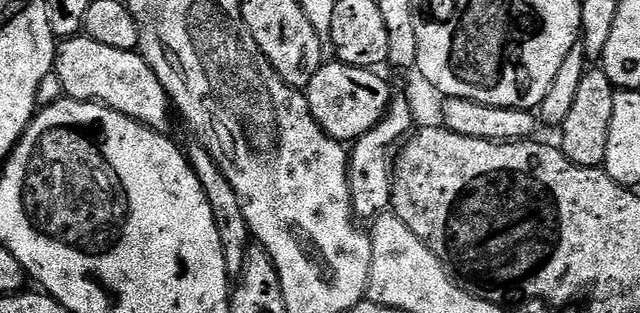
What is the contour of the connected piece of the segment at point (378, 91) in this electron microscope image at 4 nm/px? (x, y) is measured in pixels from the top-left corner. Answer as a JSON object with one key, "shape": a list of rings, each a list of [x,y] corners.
{"shape":[[[340,61],[322,64],[308,83],[304,93],[311,113],[328,136],[343,144],[350,144],[366,135],[388,111],[394,94],[386,79],[375,69],[346,66]]]}

